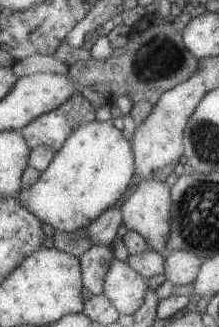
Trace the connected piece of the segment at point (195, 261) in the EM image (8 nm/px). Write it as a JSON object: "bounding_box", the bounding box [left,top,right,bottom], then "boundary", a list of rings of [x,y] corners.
{"bounding_box":[165,250,202,286],"boundary":[[[174,250],[165,257],[165,278],[176,286],[193,283],[200,272],[202,258],[186,250]]]}

